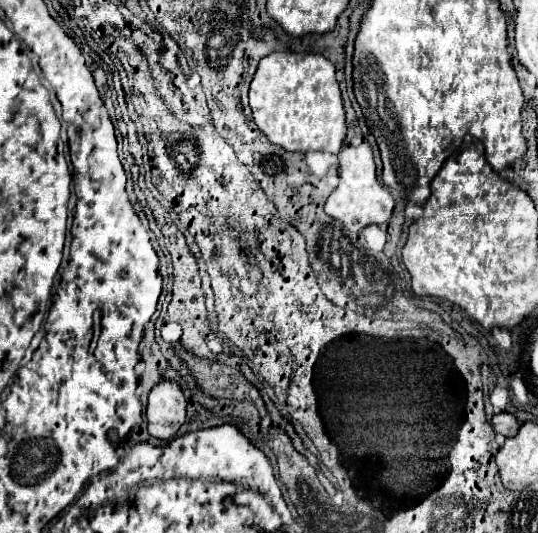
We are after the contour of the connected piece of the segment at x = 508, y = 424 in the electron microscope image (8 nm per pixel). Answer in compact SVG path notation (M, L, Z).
M498 413L492 417L492 429L498 433L498 435L504 435L504 437L512 437L516 431L518 431L518 421L514 415L510 413Z

